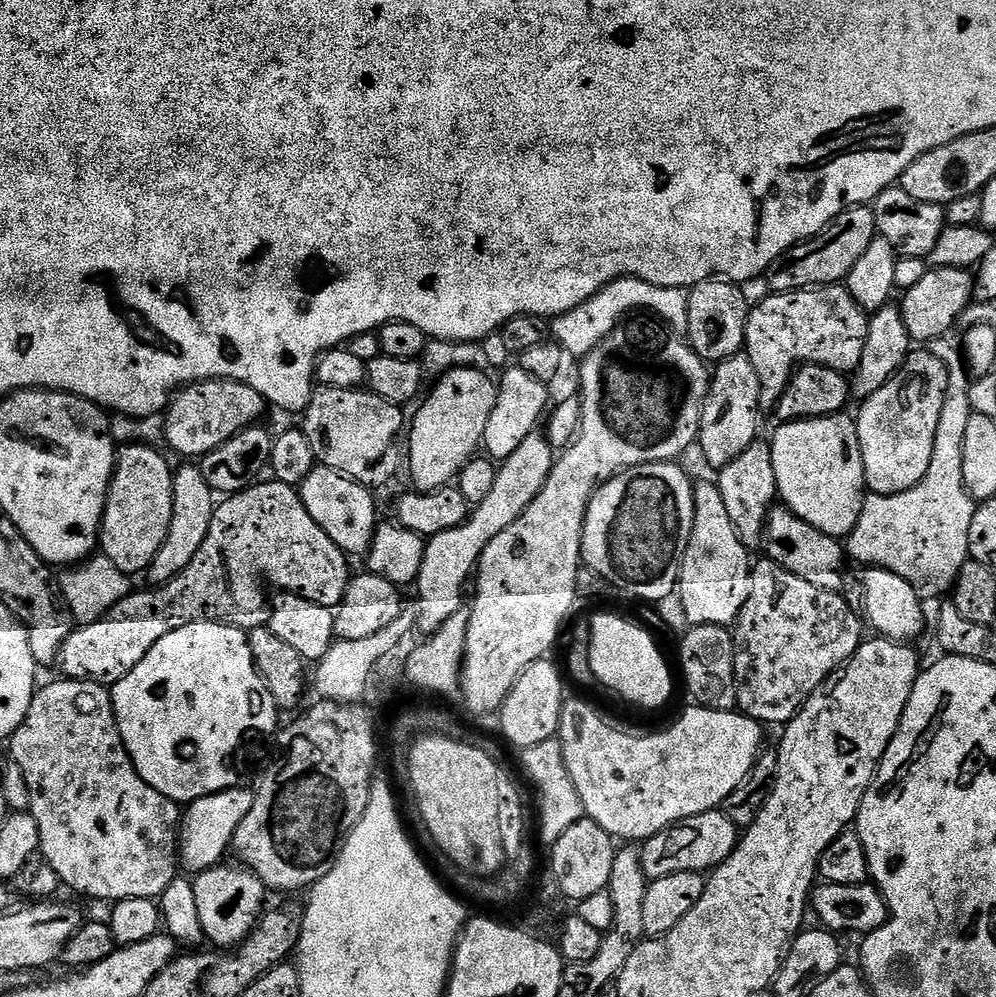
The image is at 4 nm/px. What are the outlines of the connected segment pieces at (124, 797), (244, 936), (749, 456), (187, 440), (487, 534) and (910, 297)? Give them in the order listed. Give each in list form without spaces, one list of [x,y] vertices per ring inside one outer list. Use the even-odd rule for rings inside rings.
[[[56,678],[53,684],[48,684],[39,689],[36,695],[32,697],[32,705],[30,710],[26,714],[24,719],[24,725],[20,727],[18,731],[10,738],[10,745],[12,744],[12,756],[14,759],[15,767],[20,769],[20,772],[26,778],[26,786],[28,787],[28,793],[30,794],[30,814],[34,818],[34,822],[38,826],[38,834],[40,835],[40,846],[38,849],[39,855],[43,856],[46,862],[50,862],[50,866],[54,868],[54,874],[58,874],[61,885],[65,889],[73,888],[76,892],[81,892],[84,896],[89,896],[92,900],[108,900],[107,902],[115,902],[118,900],[129,900],[130,898],[146,898],[147,900],[156,900],[159,898],[168,886],[170,886],[173,879],[178,876],[178,861],[177,861],[177,833],[178,825],[181,820],[182,808],[181,805],[177,804],[176,801],[166,798],[158,790],[154,790],[147,782],[145,782],[140,775],[138,770],[134,766],[134,762],[130,758],[130,754],[126,750],[126,746],[122,742],[122,734],[118,730],[116,725],[116,715],[112,709],[112,693],[103,684],[95,684],[89,680],[70,680],[67,678]]]
[[[217,866],[197,875],[191,881],[195,905],[198,906],[203,939],[220,950],[232,950],[244,943],[257,928],[265,911],[266,889],[252,869],[243,866]]]
[[[757,438],[750,447],[742,450],[742,454],[738,454],[738,458],[734,458],[734,462],[719,469],[718,476],[722,502],[726,502],[726,511],[730,514],[730,522],[734,522],[738,538],[745,548],[759,549],[764,538],[764,524],[778,496],[771,443],[764,441],[763,444],[763,439]]]
[[[202,380],[173,395],[164,419],[164,439],[180,458],[203,458],[243,428],[251,428],[266,409],[264,397],[237,380]]]
[[[539,431],[531,432],[522,446],[518,446],[518,450],[514,450],[514,454],[506,457],[497,467],[490,494],[471,509],[468,519],[454,526],[454,530],[446,530],[425,543],[418,581],[420,613],[415,613],[414,616],[417,629],[421,628],[424,634],[434,633],[440,629],[442,622],[465,607],[464,587],[467,584],[469,587],[485,546],[498,538],[498,534],[502,534],[502,530],[513,524],[528,509],[530,502],[534,502],[546,478],[552,473],[553,463],[553,445]]]
[[[933,267],[917,282],[903,293],[904,301],[898,304],[904,315],[908,336],[914,342],[938,340],[949,335],[948,331],[963,317],[964,311],[974,300],[974,276],[971,271],[963,268]]]

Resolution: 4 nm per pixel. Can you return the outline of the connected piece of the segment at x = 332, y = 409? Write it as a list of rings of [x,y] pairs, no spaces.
[[[321,387],[313,391],[312,401],[304,409],[302,419],[302,430],[323,467],[333,468],[365,486],[389,483],[396,461],[384,459],[395,446],[396,435],[406,428],[401,405],[386,402],[367,390]]]

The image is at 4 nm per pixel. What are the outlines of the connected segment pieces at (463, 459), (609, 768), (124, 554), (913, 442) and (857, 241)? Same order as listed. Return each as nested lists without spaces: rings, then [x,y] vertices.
[[[468,367],[450,369],[431,385],[432,393],[419,401],[420,409],[410,423],[412,437],[408,440],[406,451],[412,471],[410,484],[415,491],[435,492],[437,488],[449,487],[468,461],[477,455],[498,391],[497,381],[488,376],[487,371]]]
[[[565,699],[560,711],[558,739],[566,770],[577,788],[585,817],[602,826],[602,830],[606,830],[617,841],[643,842],[680,820],[719,809],[755,766],[756,757],[762,751],[760,743],[764,740],[765,732],[760,721],[752,720],[736,710],[719,712],[699,706],[691,707],[665,732],[656,732],[653,736],[627,736],[614,725],[607,724],[586,701]]]
[[[129,443],[119,449],[116,468],[104,503],[104,517],[100,519],[99,547],[103,555],[118,566],[118,570],[143,573],[152,565],[154,554],[162,550],[170,530],[170,514],[174,514],[173,467],[155,447]]]
[[[927,350],[909,351],[904,365],[895,372],[868,400],[859,405],[860,416],[855,417],[858,430],[858,442],[862,450],[862,466],[864,467],[864,483],[869,493],[877,496],[902,494],[910,490],[930,470],[930,458],[934,454],[934,438],[938,434],[938,418],[942,414],[942,402],[948,385],[948,370],[943,359]]]
[[[871,207],[847,208],[824,231],[802,244],[786,250],[769,266],[766,279],[773,293],[797,292],[800,288],[818,288],[822,284],[838,284],[847,281],[854,262],[866,254],[866,246],[877,239],[876,219]]]

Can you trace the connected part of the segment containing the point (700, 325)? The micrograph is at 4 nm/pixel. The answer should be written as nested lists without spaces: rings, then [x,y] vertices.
[[[713,278],[692,285],[690,292],[692,297],[688,306],[686,339],[692,345],[692,349],[705,362],[719,362],[729,360],[731,356],[741,355],[750,308],[749,305],[737,303],[734,299],[739,297],[740,284],[727,278]]]

